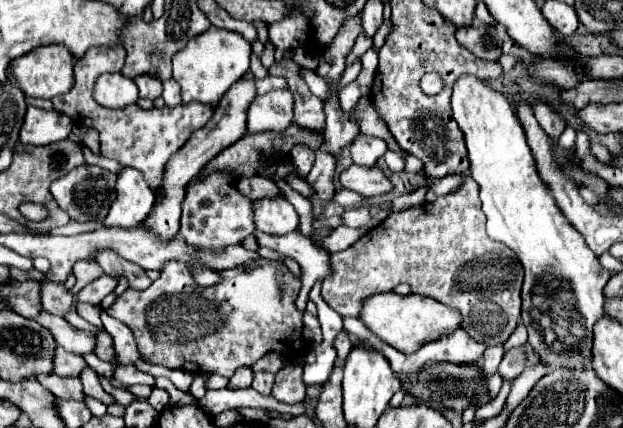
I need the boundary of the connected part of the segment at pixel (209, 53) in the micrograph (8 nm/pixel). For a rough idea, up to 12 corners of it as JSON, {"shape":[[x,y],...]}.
{"shape":[[211,25],[173,57],[183,103],[217,105],[251,43]]}

